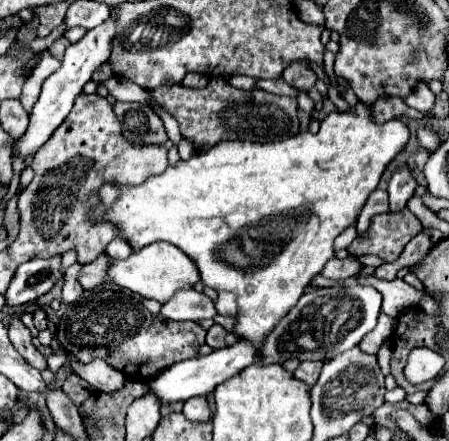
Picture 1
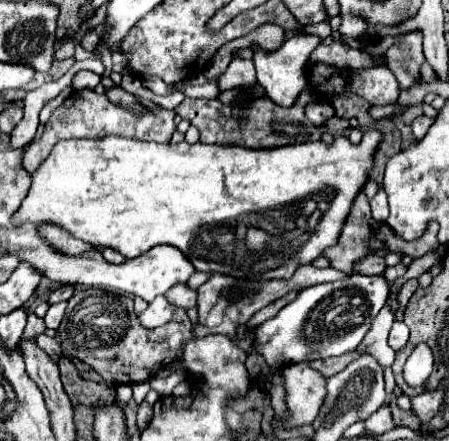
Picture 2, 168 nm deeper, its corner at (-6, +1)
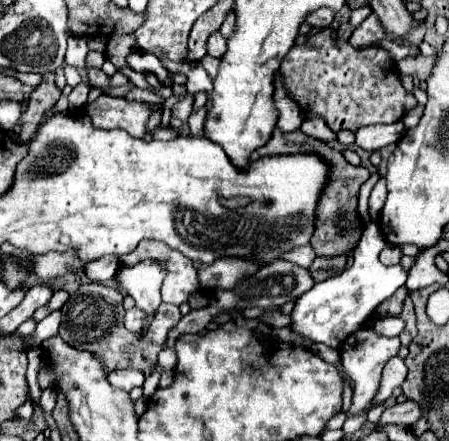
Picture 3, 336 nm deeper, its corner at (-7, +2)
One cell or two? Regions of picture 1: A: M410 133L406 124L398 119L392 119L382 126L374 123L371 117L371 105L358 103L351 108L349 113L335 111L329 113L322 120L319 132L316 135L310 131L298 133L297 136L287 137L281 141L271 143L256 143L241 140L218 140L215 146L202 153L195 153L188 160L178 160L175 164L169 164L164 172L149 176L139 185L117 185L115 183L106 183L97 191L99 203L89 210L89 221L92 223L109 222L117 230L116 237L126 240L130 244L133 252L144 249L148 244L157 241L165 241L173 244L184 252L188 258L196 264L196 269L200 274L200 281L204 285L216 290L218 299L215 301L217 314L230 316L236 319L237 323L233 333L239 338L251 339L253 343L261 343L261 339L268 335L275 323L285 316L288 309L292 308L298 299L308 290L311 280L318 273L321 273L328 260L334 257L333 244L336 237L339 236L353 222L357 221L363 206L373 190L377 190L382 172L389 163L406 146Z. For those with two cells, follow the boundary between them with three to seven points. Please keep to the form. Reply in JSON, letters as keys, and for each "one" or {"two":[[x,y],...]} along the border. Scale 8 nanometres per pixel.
{"A":"one"}

